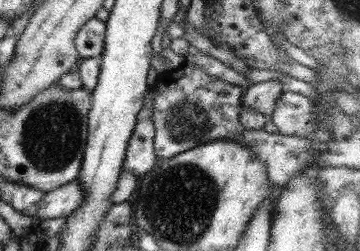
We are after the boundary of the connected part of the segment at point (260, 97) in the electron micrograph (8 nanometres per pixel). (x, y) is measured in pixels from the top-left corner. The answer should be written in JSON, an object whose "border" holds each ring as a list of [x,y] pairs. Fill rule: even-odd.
{"border":[[[265,80],[259,83],[250,83],[242,94],[241,104],[249,110],[255,110],[265,116],[263,130],[267,133],[277,134],[277,129],[271,121],[271,114],[275,108],[275,101],[279,98],[285,86],[277,80]]]}

